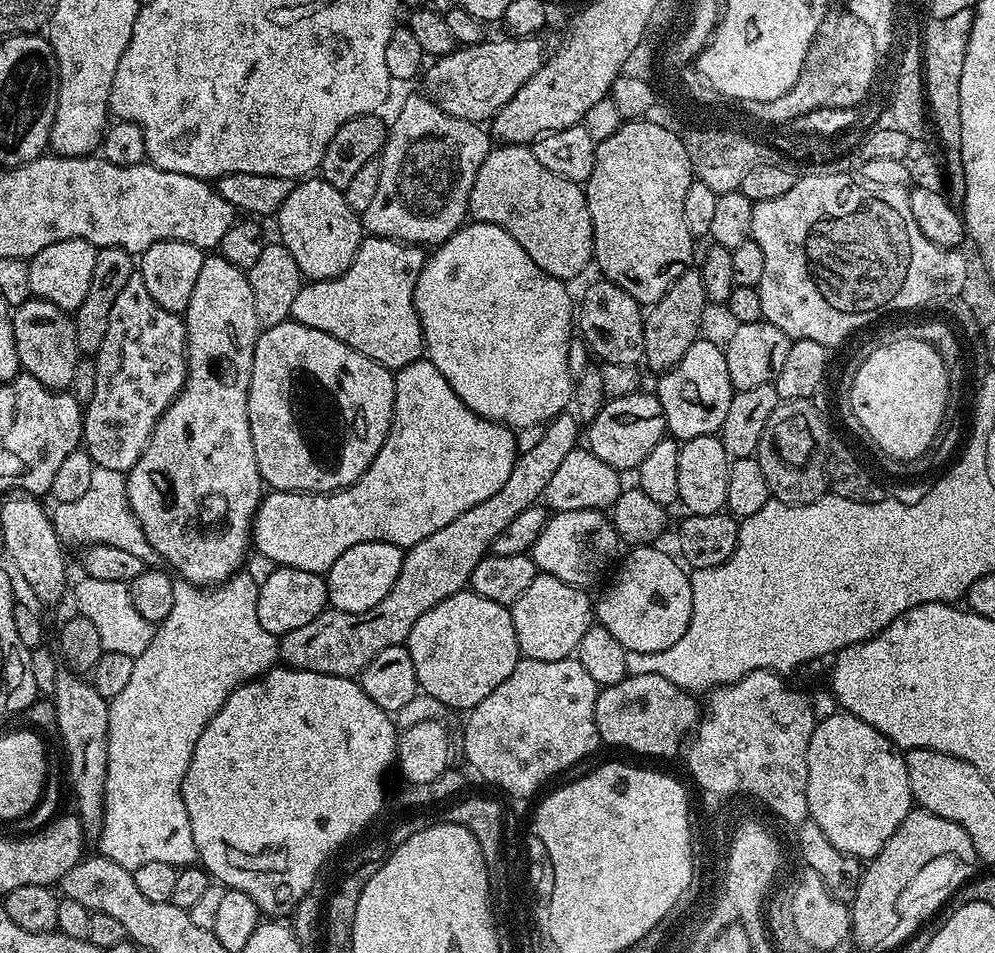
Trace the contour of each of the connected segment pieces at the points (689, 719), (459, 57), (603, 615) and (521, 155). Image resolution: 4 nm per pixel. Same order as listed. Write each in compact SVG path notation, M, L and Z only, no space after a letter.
M657 672L627 675L622 682L601 687L596 693L598 734L612 748L625 748L640 756L672 756L679 748L681 751L682 741L700 723L702 708L696 700L693 693L674 686Z
M535 36L503 39L485 38L480 44L460 46L450 54L435 57L427 65L422 76L425 88L423 91L428 99L434 101L441 110L454 118L473 122L491 121L492 117L498 114L498 110L502 110L502 106L506 106L506 102L510 102L510 98L514 98L514 94L518 94L518 90L522 90L522 86L526 86L530 78L534 78L534 74L543 66L546 59L543 39Z
M636 546L624 561L621 559L620 577L595 601L595 619L629 652L661 652L690 626L692 591L690 576L675 555L667 556L660 546Z
M500 142L489 147L482 166L478 166L478 174L470 190L468 216L477 224L493 224L506 230L506 234L510 234L510 238L514 238L514 242L518 242L518 246L522 246L522 250L530 254L530 259L543 272L559 280L572 282L575 276L580 276L587 270L588 264L590 268L593 263L594 226L585 189L554 174L554 170L546 170L546 166L542 166L542 162L534 158L532 149L527 144Z

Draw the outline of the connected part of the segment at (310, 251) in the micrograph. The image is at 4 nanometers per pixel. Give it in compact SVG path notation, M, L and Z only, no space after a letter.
M304 178L286 194L286 202L274 215L276 228L280 231L279 243L284 245L290 254L294 254L294 262L298 262L301 277L313 280L329 280L338 278L351 266L360 249L360 243L366 239L366 233L361 217L352 209L350 202L346 202L343 191L323 178Z

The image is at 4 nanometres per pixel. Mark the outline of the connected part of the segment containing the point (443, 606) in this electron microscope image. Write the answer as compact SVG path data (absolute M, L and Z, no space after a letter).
M471 590L455 592L450 598L438 602L434 610L426 610L418 622L414 622L414 630L410 630L406 647L410 658L414 658L414 674L421 693L432 695L445 709L464 708L470 710L514 674L514 666L521 660L518 638L514 630L511 611L498 602L490 602L490 598L482 598Z

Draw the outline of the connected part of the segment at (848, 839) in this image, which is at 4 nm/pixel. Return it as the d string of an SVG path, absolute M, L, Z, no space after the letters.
M836 710L833 716L828 716L825 720L824 717L817 719L816 728L810 734L810 746L806 750L806 802L808 803L809 817L814 822L818 822L818 826L822 826L822 834L826 834L826 838L830 840L831 845L836 846L838 850L842 850L847 856L855 856L861 862L871 860L872 857L880 853L882 846L886 846L886 842L890 842L894 830L898 830L900 823L908 817L909 812L913 811L914 808L910 778L906 774L904 752L896 745L891 744L878 730L874 730L874 726L870 726L870 722L862 722L862 718L858 718L849 712Z

